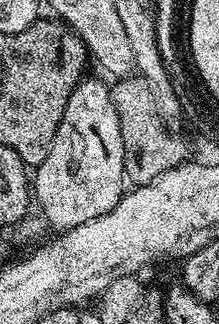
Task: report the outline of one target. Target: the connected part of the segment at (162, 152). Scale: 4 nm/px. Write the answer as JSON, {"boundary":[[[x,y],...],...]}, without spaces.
{"boundary":[[[122,77],[110,87],[110,96],[120,117],[120,137],[124,141],[126,179],[134,185],[150,183],[167,169],[176,169],[187,162],[186,143],[178,135],[169,135],[167,124],[156,111],[152,89],[141,77]]]}

